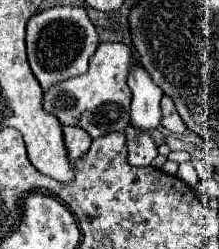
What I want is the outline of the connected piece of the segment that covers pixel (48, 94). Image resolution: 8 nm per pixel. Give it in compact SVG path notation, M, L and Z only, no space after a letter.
M103 42L97 46L89 60L89 70L83 76L63 80L43 90L43 108L55 114L63 126L79 126L95 140L109 132L123 132L129 126L129 102L131 90L127 86L127 74L135 62L133 50L125 44Z

